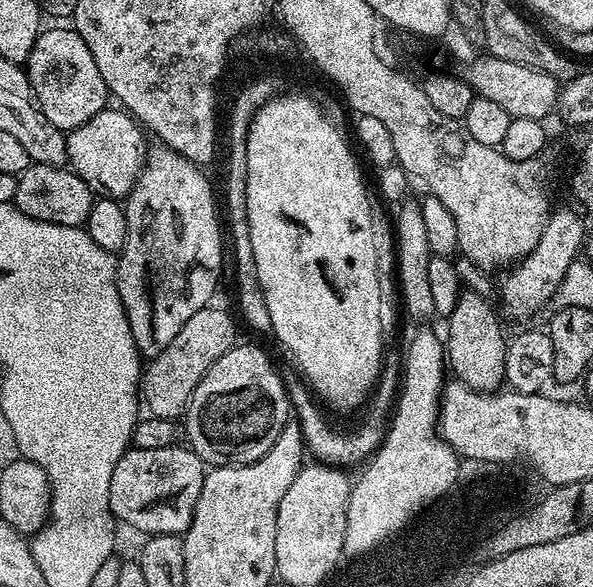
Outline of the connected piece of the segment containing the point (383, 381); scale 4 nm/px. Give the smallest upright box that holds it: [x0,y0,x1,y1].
[281,346,402,469]

